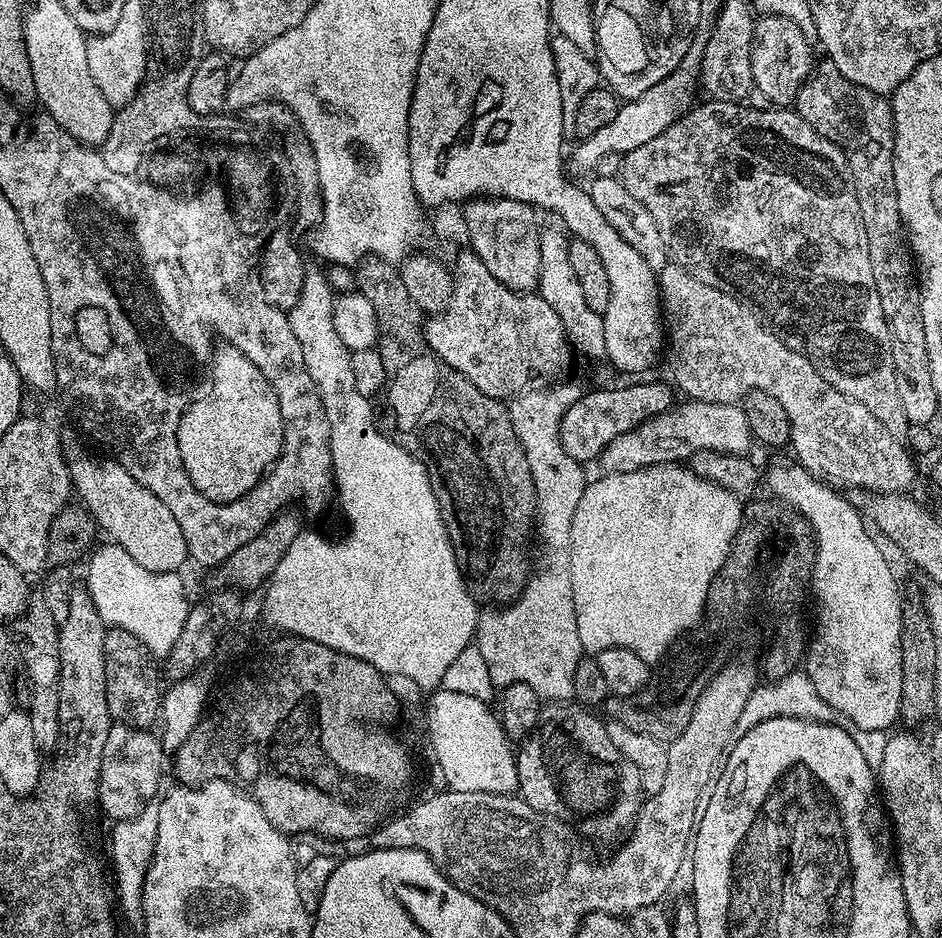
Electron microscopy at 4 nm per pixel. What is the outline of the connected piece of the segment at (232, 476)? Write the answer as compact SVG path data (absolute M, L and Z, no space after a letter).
M224 342L219 345L214 352L214 360L216 356L216 376L217 380L212 384L212 393L205 400L195 401L194 406L189 407L184 417L180 419L178 426L178 446L180 447L180 461L184 464L186 474L190 474L190 482L194 482L194 486L202 494L206 494L208 500L217 500L223 504L228 500L237 500L242 498L264 477L265 472L276 463L276 459L280 456L282 450L282 438L284 437L284 427L282 426L282 414L278 406L278 398L276 391L270 386L270 382L260 373L258 366L254 366L254 362L250 362L250 358L246 358L246 354L242 354L242 350L235 348L233 344Z

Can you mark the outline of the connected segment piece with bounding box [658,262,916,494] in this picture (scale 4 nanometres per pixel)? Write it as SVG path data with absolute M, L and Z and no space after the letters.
M674 262L659 269L658 279L662 316L666 321L666 356L672 359L675 387L680 387L687 399L735 404L750 392L770 394L770 398L778 398L782 410L786 410L786 418L792 427L790 448L796 451L797 463L816 479L833 486L844 484L864 488L860 490L876 494L909 489L906 487L913 482L916 470L913 455L905 443L887 430L866 406L830 386L808 356L790 350L790 346L781 342L743 300L737 300L714 286L706 286L706 282L698 282L698 278Z

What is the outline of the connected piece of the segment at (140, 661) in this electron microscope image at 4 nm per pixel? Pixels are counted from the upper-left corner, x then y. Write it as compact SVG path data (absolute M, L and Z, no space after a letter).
M108 628L104 634L104 657L106 658L106 706L113 721L131 728L145 730L157 723L162 703L160 676L156 673L157 661L152 651L134 634L121 628Z

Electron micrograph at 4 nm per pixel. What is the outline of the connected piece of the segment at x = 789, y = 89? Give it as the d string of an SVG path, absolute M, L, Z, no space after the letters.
M764 14L756 20L752 35L752 82L755 88L766 94L769 105L788 106L793 103L801 84L812 75L813 45L806 34L790 18Z

